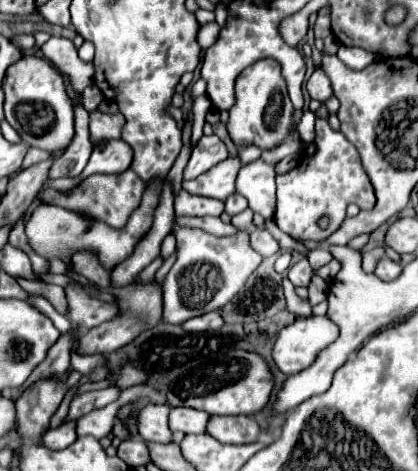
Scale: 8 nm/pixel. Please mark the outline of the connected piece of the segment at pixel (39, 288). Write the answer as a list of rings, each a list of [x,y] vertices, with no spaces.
[[[54,274],[54,282],[50,283],[24,280],[23,278],[16,278],[16,280],[26,292],[43,296],[52,302],[52,306],[62,316],[68,316],[68,304],[62,285],[67,285],[68,280],[73,283],[72,279],[63,274]]]

